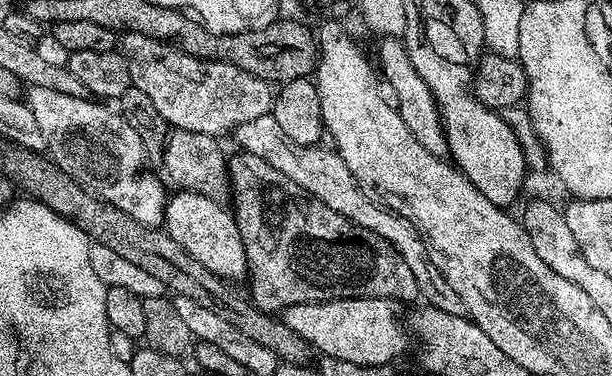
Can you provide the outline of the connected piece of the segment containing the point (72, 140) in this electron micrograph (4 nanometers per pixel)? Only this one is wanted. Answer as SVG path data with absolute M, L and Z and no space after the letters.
M31 86L25 91L24 101L34 117L36 130L42 133L46 141L45 149L48 151L50 161L55 162L60 169L68 172L76 184L80 184L88 192L95 194L97 198L108 200L108 204L116 204L120 212L128 212L132 220L140 220L140 224L161 227L166 216L166 200L168 190L162 187L163 179L149 174L146 166L146 146L138 135L134 126L129 126L114 110L109 110L109 105L89 97L68 96L64 92L52 92L52 88L40 88Z

